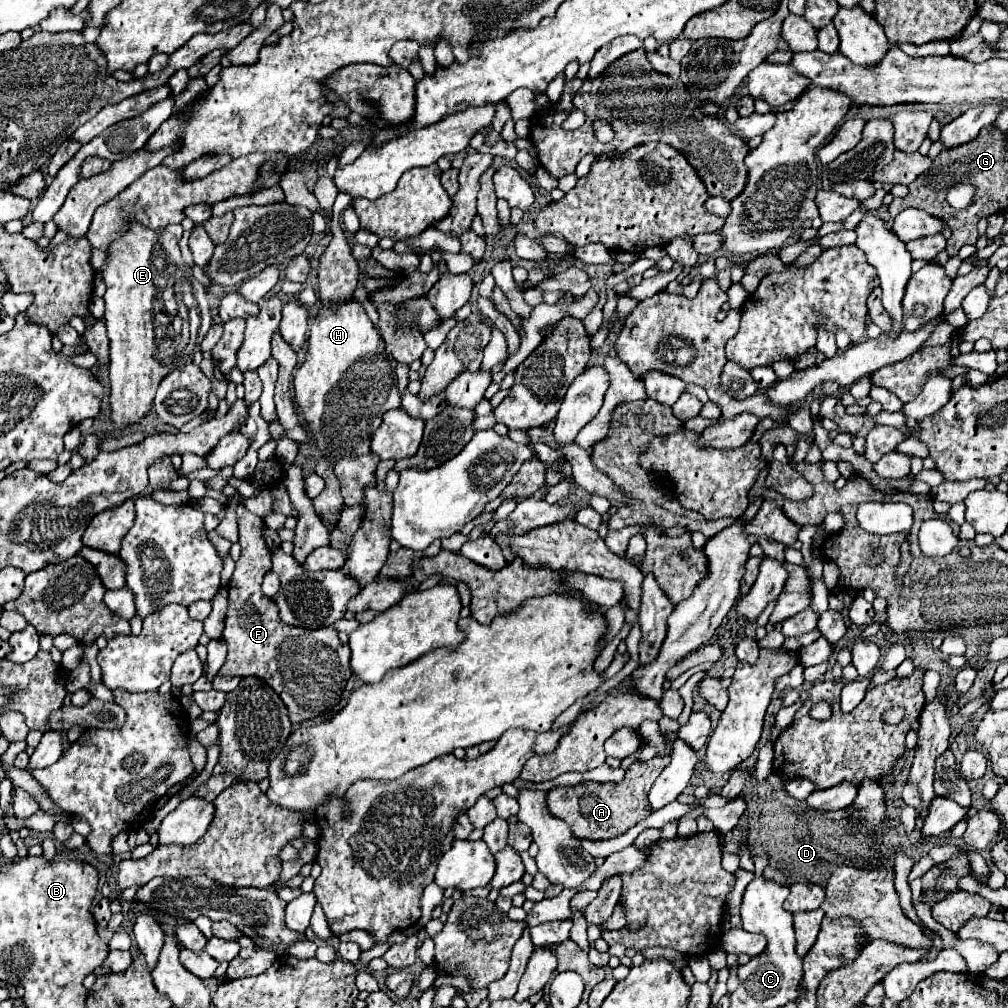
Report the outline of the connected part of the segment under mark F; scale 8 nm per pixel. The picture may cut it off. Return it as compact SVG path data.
M240 492L228 498L228 502L238 502L238 530L242 556L236 564L236 574L232 576L226 626L222 640L228 646L228 656L220 668L220 676L258 676L266 680L282 698L290 712L292 724L298 724L308 718L318 718L334 710L340 700L340 694L350 678L350 648L342 644L338 632L330 628L306 630L286 626L278 618L278 606L272 598L266 598L260 590L264 574L270 570L270 548L264 540L264 520L256 514L250 514L244 508L244 498Z

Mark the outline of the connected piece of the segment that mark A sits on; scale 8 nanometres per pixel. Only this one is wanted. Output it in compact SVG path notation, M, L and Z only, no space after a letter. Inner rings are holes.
M658 758L643 762L637 760L627 770L624 780L620 784L596 784L596 782L582 782L578 786L562 786L552 788L546 796L546 804L550 814L558 816L566 824L570 824L572 834L576 838L586 840L608 840L628 832L634 824L646 820L652 810L648 802L648 792L659 774L664 770L670 758Z

